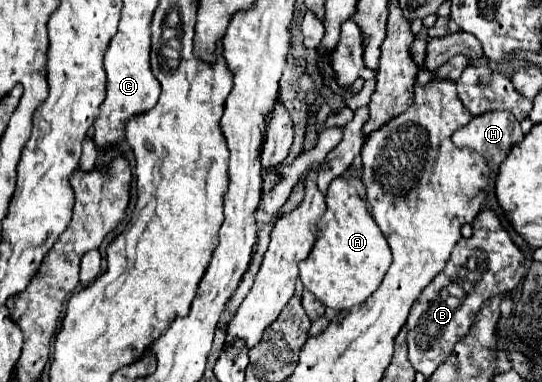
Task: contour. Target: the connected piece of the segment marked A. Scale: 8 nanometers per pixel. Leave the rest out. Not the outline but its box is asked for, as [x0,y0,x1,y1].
[299,177,391,311]

